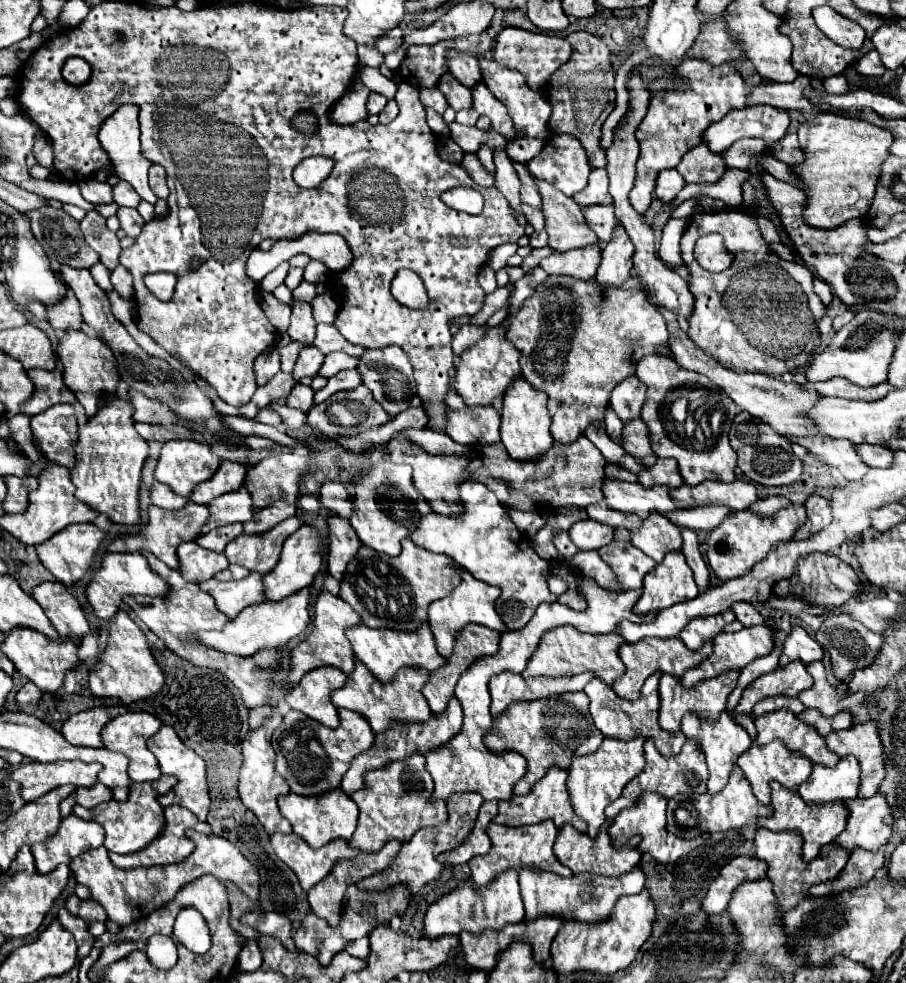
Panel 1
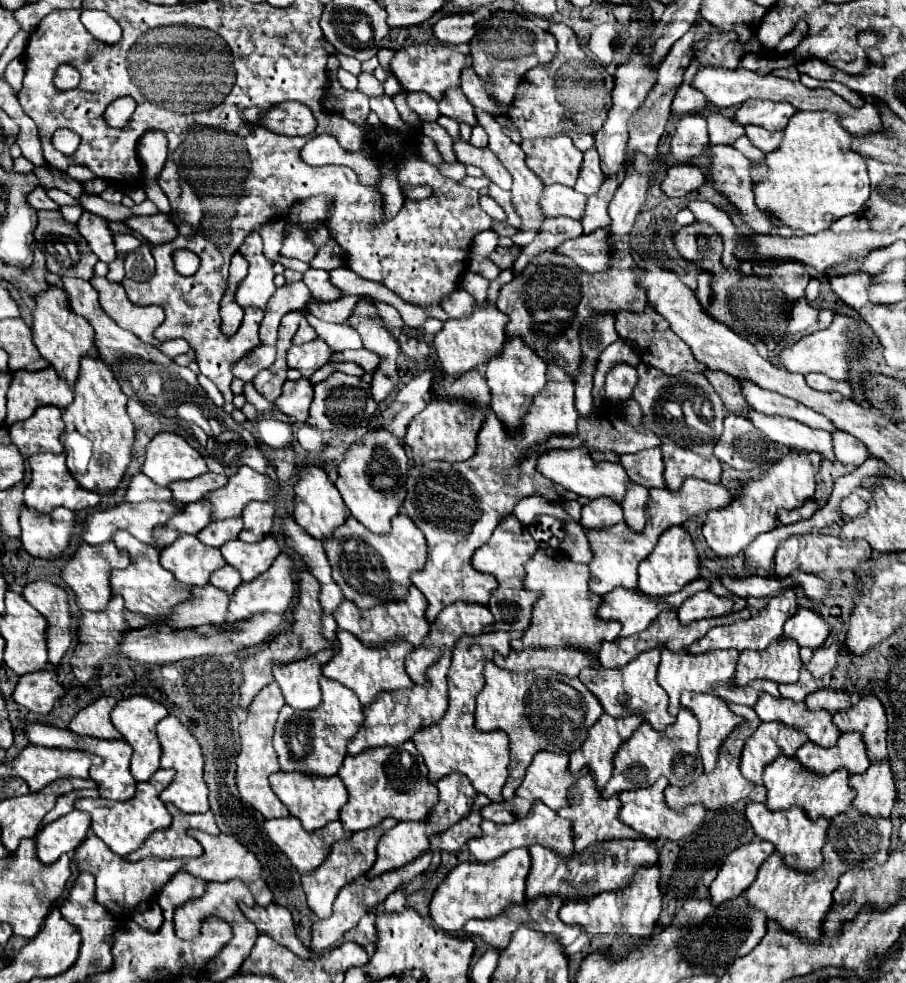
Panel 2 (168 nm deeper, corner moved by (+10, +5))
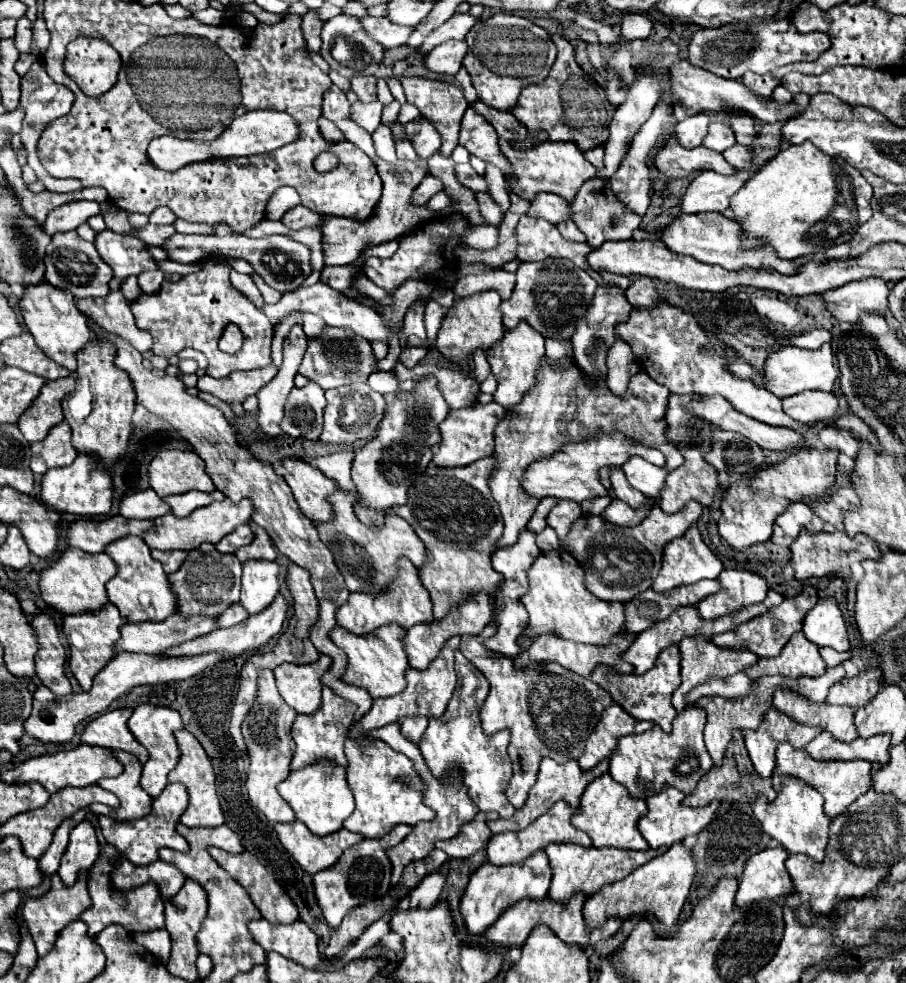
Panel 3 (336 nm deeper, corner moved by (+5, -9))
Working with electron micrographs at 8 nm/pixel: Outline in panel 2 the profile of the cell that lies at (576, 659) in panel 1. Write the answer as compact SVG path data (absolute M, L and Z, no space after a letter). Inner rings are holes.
M539 548L533 558L525 564L525 580L523 580L523 588L541 594L535 604L533 604L533 618L529 628L523 632L523 636L519 640L513 640L511 646L515 650L523 650L525 646L577 646L577 648L585 648L591 652L597 652L603 640L613 640L619 636L619 622L615 620L603 620L597 618L597 608L603 604L603 596L597 596L589 590L589 566L587 564L575 564L571 562L561 550L543 550Z

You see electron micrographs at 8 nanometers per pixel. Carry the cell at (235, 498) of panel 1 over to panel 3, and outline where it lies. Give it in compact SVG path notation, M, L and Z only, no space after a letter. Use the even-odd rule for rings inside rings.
M152 550L152 558L156 558L166 574L176 572L182 566L182 560L186 560L188 552L180 552L180 550Z

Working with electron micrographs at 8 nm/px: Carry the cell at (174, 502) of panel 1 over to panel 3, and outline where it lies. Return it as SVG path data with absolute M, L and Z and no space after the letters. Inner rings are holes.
M146 488L142 492L126 496L120 502L120 514L126 516L126 518L154 520L154 518L164 516L168 512L170 512L168 504L162 498L158 498L158 494L152 488Z

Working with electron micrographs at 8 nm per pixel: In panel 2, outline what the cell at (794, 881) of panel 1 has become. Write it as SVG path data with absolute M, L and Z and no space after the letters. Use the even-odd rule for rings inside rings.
M749 802L745 806L747 818L755 828L755 834L763 840L769 840L775 844L775 850L781 852L785 856L785 862L791 866L797 866L801 870L815 870L817 866L823 864L823 856L821 856L821 848L827 840L827 826L829 822L825 818L817 818L811 820L805 810L801 806L789 806L785 810L779 812L771 812L767 808L767 804L757 804L757 802Z

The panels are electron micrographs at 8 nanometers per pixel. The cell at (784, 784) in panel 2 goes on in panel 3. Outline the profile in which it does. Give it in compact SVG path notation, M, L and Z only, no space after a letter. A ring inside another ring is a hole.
M780 744L776 750L776 768L772 772L772 786L776 792L782 788L784 778L798 778L816 788L824 796L824 812L826 816L834 818L848 810L848 806L868 792L870 788L870 768L872 764L866 760L852 760L852 762L816 762L804 750L794 750L790 744Z

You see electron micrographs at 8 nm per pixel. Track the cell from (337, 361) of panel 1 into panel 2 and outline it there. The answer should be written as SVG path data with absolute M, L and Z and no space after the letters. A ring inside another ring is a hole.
M361 348L361 350L343 350L343 352L337 352L333 360L335 360L335 362L343 362L343 360L357 362L357 364L363 366L365 372L369 372L369 374L375 372L375 370L379 368L379 362L381 362L379 354L373 354L371 350L365 350L365 348Z

